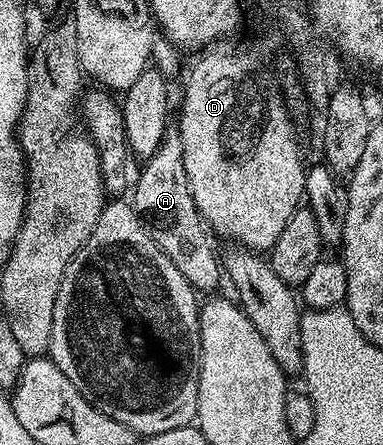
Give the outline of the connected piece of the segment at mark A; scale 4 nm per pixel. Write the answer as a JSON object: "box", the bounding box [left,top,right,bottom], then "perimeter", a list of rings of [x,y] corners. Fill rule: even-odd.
{"box":[129,128,221,292],"perimeter":[[[168,128],[163,133],[163,143],[157,148],[157,152],[151,158],[142,163],[143,171],[139,179],[134,179],[133,189],[129,194],[129,201],[135,207],[136,212],[143,220],[151,239],[173,260],[177,272],[185,276],[196,292],[211,290],[221,278],[221,258],[211,247],[207,239],[208,227],[199,216],[199,209],[195,207],[195,201],[191,195],[191,189],[185,176],[185,160],[181,148],[181,136],[178,129]]]}

